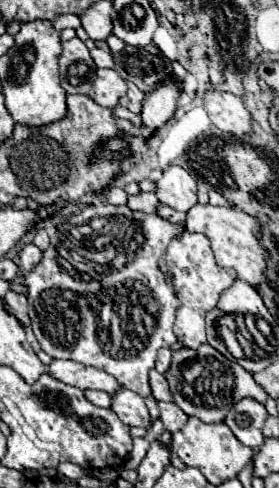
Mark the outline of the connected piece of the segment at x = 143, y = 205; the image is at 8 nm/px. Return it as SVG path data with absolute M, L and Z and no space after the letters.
M140 192L140 194L128 198L128 208L146 212L146 214L154 214L158 208L158 198L154 192Z

